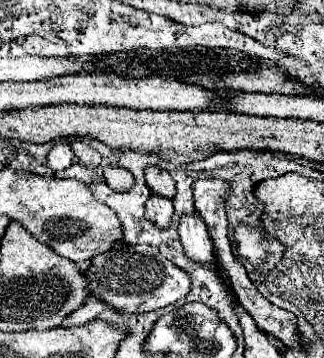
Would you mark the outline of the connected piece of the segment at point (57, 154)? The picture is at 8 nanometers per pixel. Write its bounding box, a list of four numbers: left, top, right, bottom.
[46,144,74,172]

